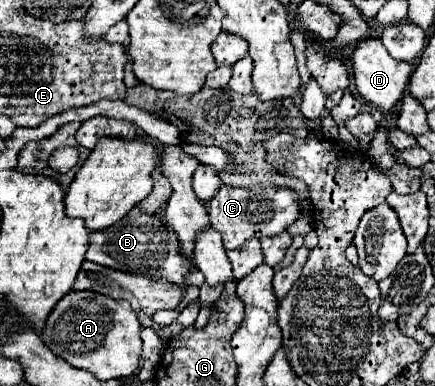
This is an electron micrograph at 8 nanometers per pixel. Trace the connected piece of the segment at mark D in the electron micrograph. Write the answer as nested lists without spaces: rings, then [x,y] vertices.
[[[369,36],[369,38],[361,40],[357,44],[357,48],[353,50],[351,60],[353,60],[353,76],[355,76],[357,92],[365,100],[369,100],[371,104],[375,104],[381,110],[391,110],[403,98],[403,94],[409,86],[413,66],[407,62],[399,62],[399,60],[391,58],[389,52],[383,48],[383,42],[379,38]]]

